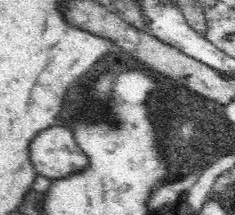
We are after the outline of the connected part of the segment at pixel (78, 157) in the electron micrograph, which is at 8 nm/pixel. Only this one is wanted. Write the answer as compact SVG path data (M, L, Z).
M58 125L34 135L29 143L29 160L36 173L56 182L82 172L89 162L72 131Z

